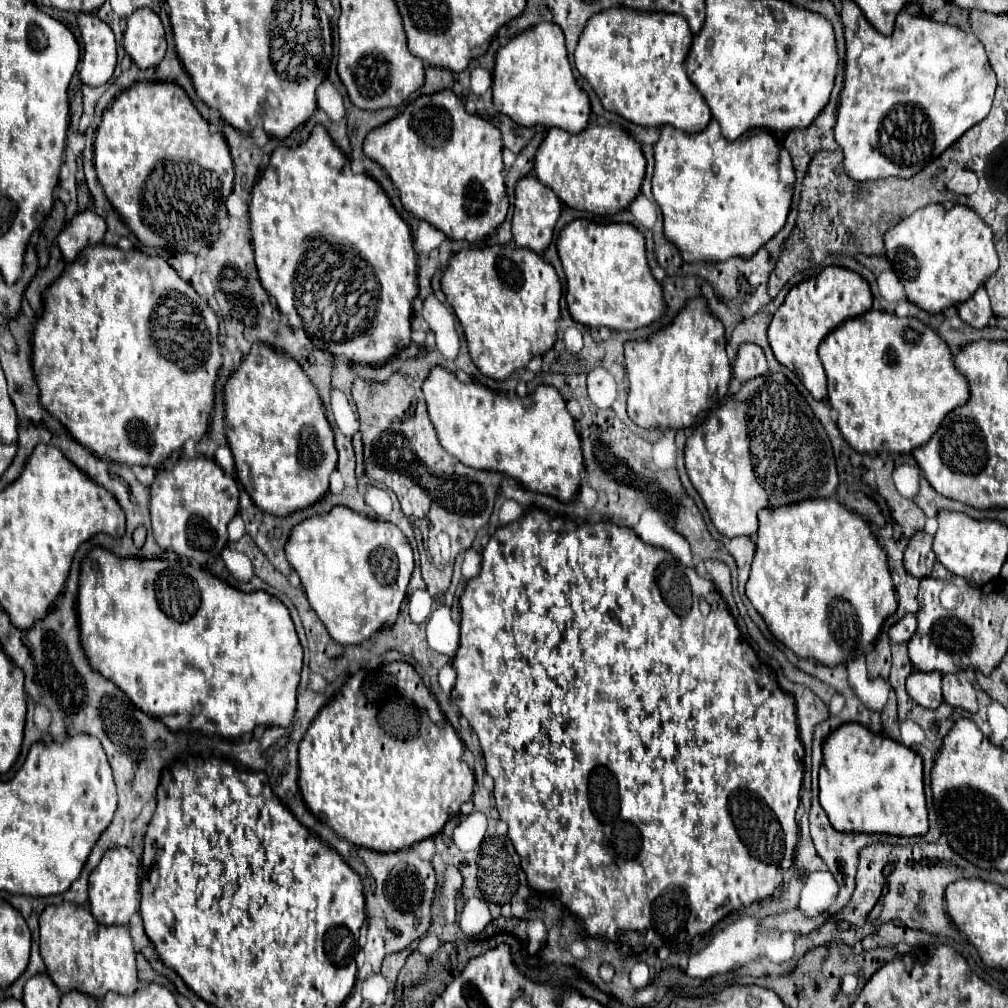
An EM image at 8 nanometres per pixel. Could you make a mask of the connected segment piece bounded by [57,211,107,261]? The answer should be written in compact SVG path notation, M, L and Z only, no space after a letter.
M91 211L77 213L73 217L73 221L57 237L57 243L59 243L63 257L73 261L83 247L101 243L105 229L107 229L107 225L105 225L103 217L99 217Z

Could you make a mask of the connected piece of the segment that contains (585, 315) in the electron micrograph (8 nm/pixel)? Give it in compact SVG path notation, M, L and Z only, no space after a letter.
M575 219L567 223L557 239L557 253L567 277L567 307L571 317L587 327L609 327L613 331L633 331L651 325L665 311L661 285L653 279L645 257L645 239L631 223L595 223Z

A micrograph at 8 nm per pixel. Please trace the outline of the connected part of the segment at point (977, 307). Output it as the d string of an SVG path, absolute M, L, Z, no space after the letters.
M981 285L973 297L969 297L967 301L959 303L957 305L957 311L959 311L959 317L969 323L971 327L987 327L989 325L989 319L993 317L993 311L991 311L991 305L989 305L989 297L987 297L987 291L985 287Z

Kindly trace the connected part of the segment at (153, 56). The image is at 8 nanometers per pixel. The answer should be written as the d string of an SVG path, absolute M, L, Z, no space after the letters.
M147 7L133 11L127 17L123 47L139 69L159 65L167 49L165 31L159 15Z

